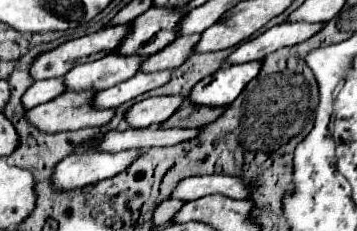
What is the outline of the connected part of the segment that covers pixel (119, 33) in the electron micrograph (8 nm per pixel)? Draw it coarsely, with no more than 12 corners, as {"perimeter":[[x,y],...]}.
{"perimeter":[[129,24],[65,42],[37,56],[35,80],[65,76],[111,54]]}

